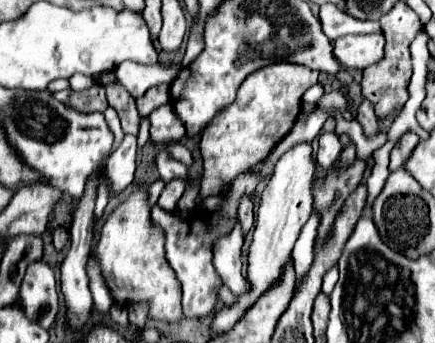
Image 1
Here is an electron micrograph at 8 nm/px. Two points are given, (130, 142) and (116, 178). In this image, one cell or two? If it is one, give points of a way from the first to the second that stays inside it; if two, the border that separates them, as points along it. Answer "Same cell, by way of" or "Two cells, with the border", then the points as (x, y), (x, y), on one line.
Same cell, by way of (133, 148)

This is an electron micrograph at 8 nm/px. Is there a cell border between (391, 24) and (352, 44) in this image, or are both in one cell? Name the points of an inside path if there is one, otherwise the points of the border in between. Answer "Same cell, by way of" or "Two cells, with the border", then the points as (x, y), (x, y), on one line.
Two cells, with the border (362, 70), (383, 59), (386, 39), (382, 31)

